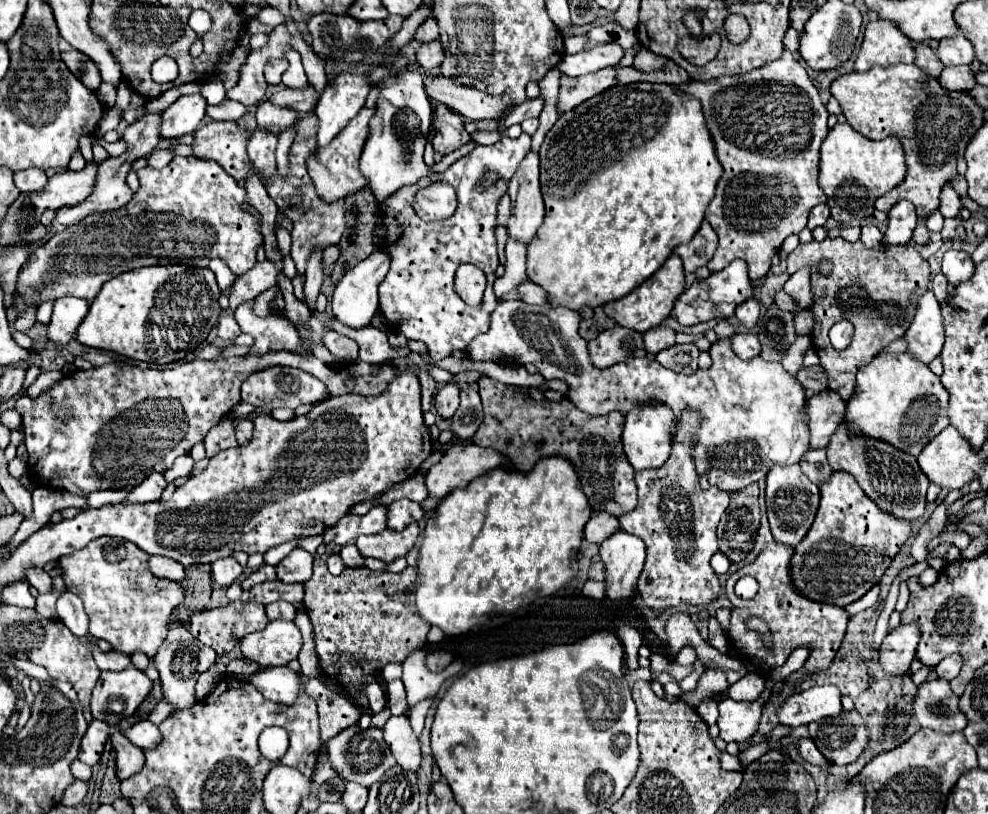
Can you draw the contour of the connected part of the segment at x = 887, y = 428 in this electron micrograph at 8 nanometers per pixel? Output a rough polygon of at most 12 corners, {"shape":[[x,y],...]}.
{"shape":[[908,353],[876,355],[850,433],[910,455],[950,425],[948,391]]}

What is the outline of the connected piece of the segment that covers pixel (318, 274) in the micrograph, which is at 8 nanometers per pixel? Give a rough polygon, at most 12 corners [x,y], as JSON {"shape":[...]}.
{"shape":[[314,251],[306,269],[304,303],[316,311],[316,297],[324,279],[320,259]]}

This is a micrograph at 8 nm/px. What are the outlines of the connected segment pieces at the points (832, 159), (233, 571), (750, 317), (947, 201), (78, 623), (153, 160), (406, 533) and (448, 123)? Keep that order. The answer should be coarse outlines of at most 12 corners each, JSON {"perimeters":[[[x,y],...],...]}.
{"perimeters":[[[836,123],[818,179],[842,225],[872,217],[904,181],[896,137]],[[234,557],[212,563],[212,577],[228,587],[242,567]],[[752,297],[736,307],[736,319],[752,329],[758,321],[760,307]],[[952,185],[942,189],[942,217],[956,217],[962,203]],[[72,591],[58,597],[58,617],[76,637],[92,637],[88,615]],[[156,149],[148,155],[148,167],[162,169],[174,155],[170,149]],[[418,525],[360,535],[362,557],[388,563],[406,557],[418,539]],[[436,107],[434,159],[470,141],[460,115]]]}

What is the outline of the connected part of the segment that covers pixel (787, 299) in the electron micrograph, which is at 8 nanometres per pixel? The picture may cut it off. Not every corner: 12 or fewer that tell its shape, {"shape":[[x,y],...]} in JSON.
{"shape":[[776,293],[774,303],[784,311],[796,311],[796,303],[788,293]]}

